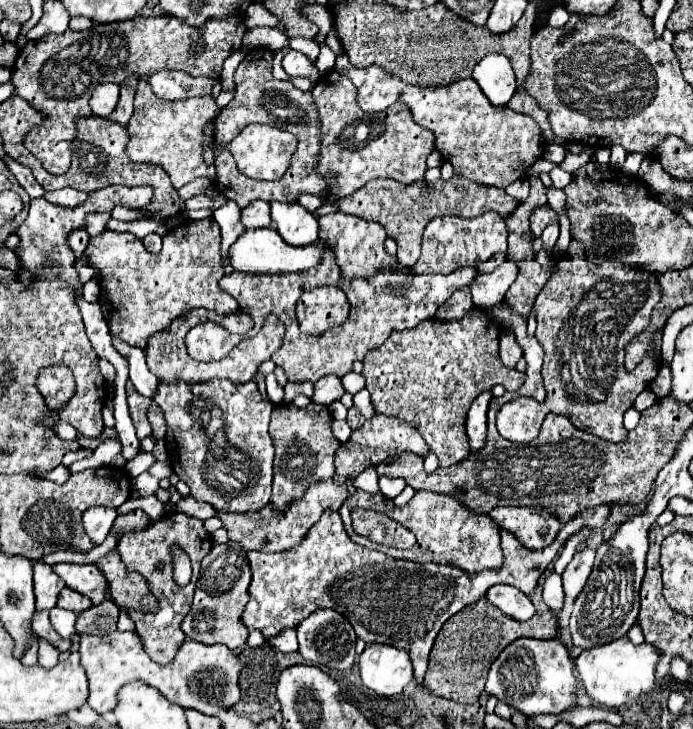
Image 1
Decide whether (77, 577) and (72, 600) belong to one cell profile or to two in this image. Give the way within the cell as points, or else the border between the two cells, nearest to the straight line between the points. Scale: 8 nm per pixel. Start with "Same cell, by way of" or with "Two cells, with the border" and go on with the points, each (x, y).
Two cells, with the border (66, 586), (73, 591), (78, 591), (81, 595), (89, 597), (94, 606)

